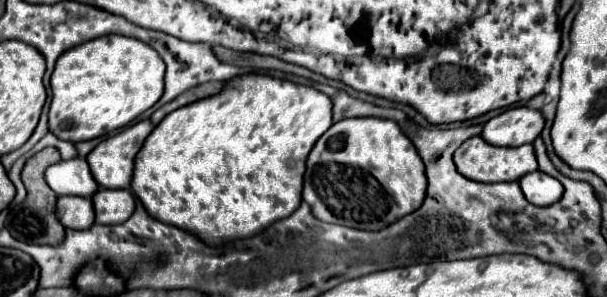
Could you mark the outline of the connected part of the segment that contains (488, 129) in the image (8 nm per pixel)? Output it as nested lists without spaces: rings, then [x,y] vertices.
[[[509,107],[483,127],[483,139],[497,147],[519,147],[539,137],[545,121],[537,109]]]

